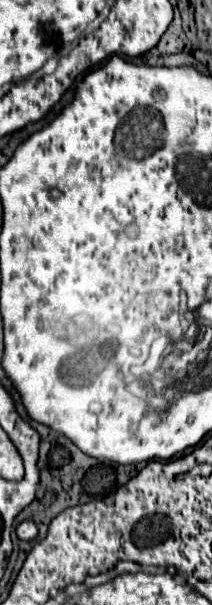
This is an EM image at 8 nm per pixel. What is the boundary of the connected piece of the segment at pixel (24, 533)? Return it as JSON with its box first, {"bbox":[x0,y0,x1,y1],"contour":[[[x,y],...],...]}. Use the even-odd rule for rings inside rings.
{"bbox":[16,520,38,540],"contour":[[[24,520],[24,522],[16,528],[16,532],[18,532],[18,538],[20,538],[20,540],[34,540],[34,538],[38,536],[38,526],[36,526],[32,520]]]}

